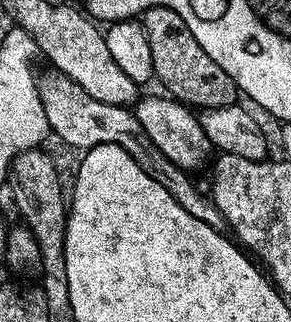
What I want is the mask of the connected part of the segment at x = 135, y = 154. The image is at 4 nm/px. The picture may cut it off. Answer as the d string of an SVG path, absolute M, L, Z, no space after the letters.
M49 70L45 77L40 77L39 91L43 114L47 114L49 131L54 137L57 135L63 143L70 144L73 148L81 148L80 150L104 144L123 146L123 150L127 150L127 154L131 154L131 158L139 162L144 172L149 173L151 178L155 178L155 182L159 182L159 186L163 186L163 190L167 190L177 199L179 206L183 206L187 214L195 214L195 218L207 222L207 226L212 228L221 230L226 227L225 218L213 205L212 199L196 190L194 177L190 173L175 166L175 162L163 158L159 146L155 146L155 142L147 138L147 130L139 126L136 115L128 107L111 106L107 102L99 102L99 98L91 98L91 94L83 90L83 86L71 82L71 78L56 70Z

